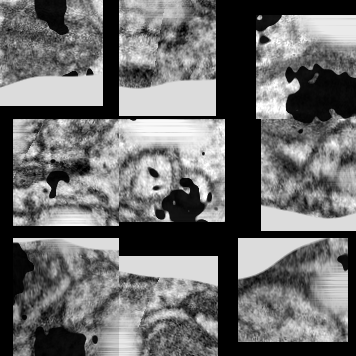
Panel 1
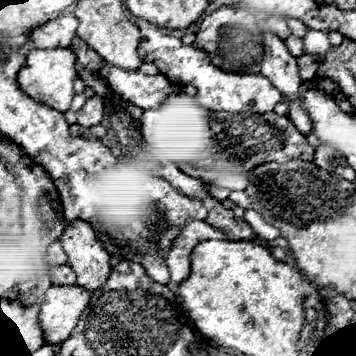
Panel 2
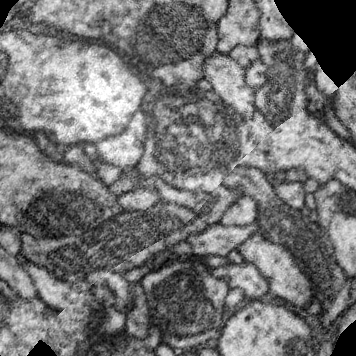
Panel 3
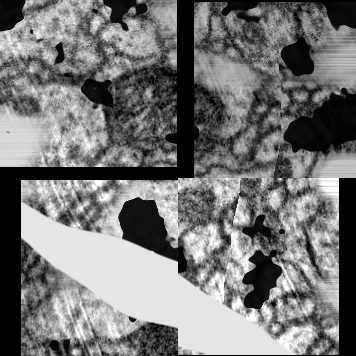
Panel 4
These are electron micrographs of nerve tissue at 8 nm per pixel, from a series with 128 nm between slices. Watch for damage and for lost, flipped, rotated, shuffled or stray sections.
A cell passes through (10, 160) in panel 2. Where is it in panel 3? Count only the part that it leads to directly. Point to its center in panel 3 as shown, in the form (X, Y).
(281, 99)

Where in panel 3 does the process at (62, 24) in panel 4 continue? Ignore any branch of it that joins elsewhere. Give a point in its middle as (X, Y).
(161, 15)

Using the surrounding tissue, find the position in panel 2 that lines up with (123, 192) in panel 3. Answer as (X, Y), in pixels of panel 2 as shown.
(217, 189)

